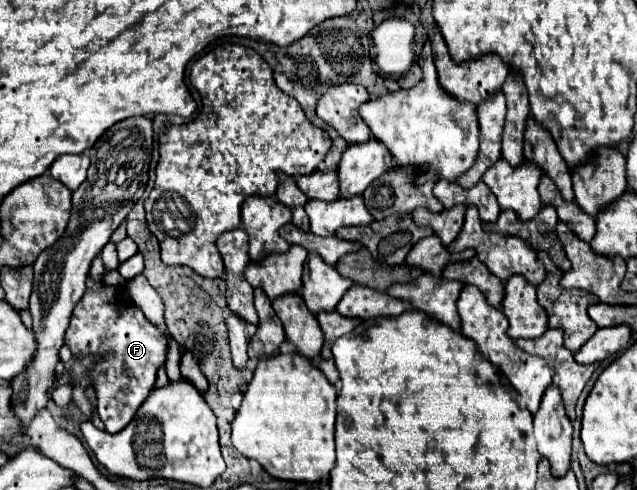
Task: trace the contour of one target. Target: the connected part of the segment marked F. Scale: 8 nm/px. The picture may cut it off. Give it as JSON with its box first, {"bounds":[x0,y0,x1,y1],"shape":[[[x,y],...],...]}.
{"bounds":[65,280,167,434],"shape":[[[87,280],[87,292],[71,314],[71,324],[65,332],[65,344],[73,354],[97,352],[103,358],[91,370],[97,392],[97,414],[105,422],[109,434],[123,430],[137,408],[155,386],[159,366],[165,364],[167,340],[135,306],[117,306],[117,290],[105,284]]]}

